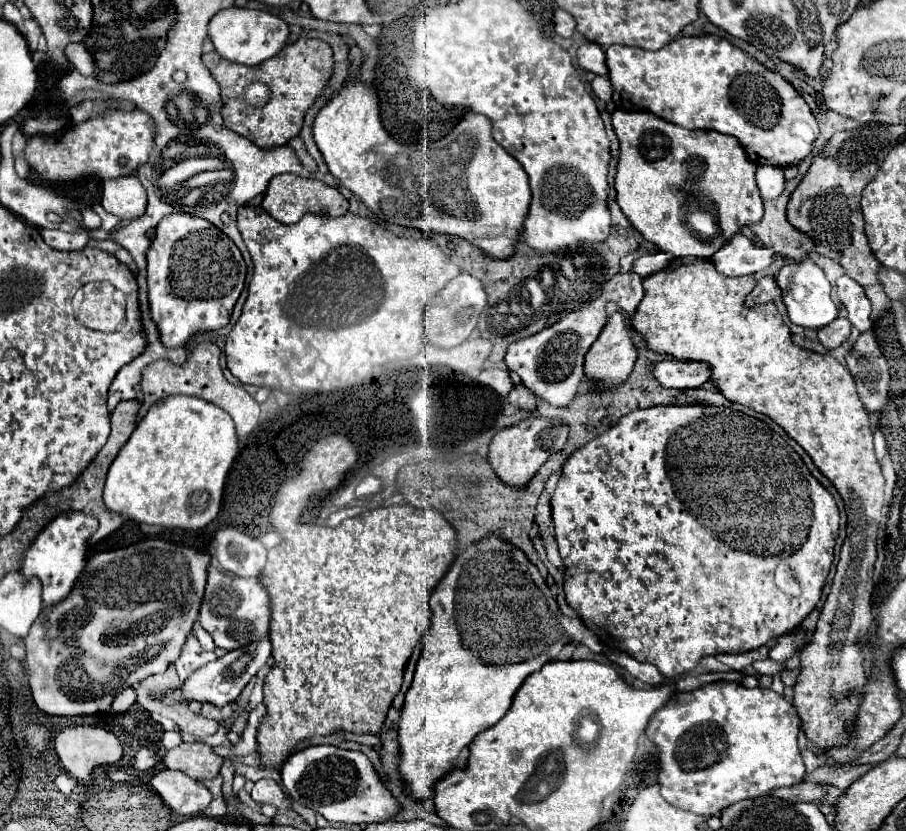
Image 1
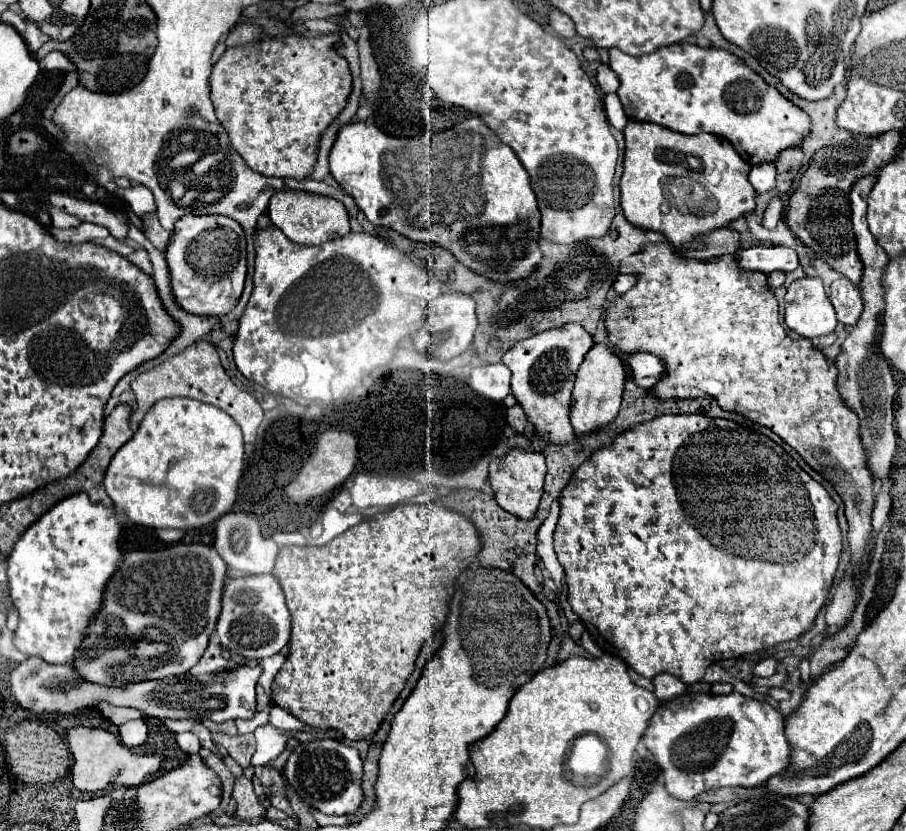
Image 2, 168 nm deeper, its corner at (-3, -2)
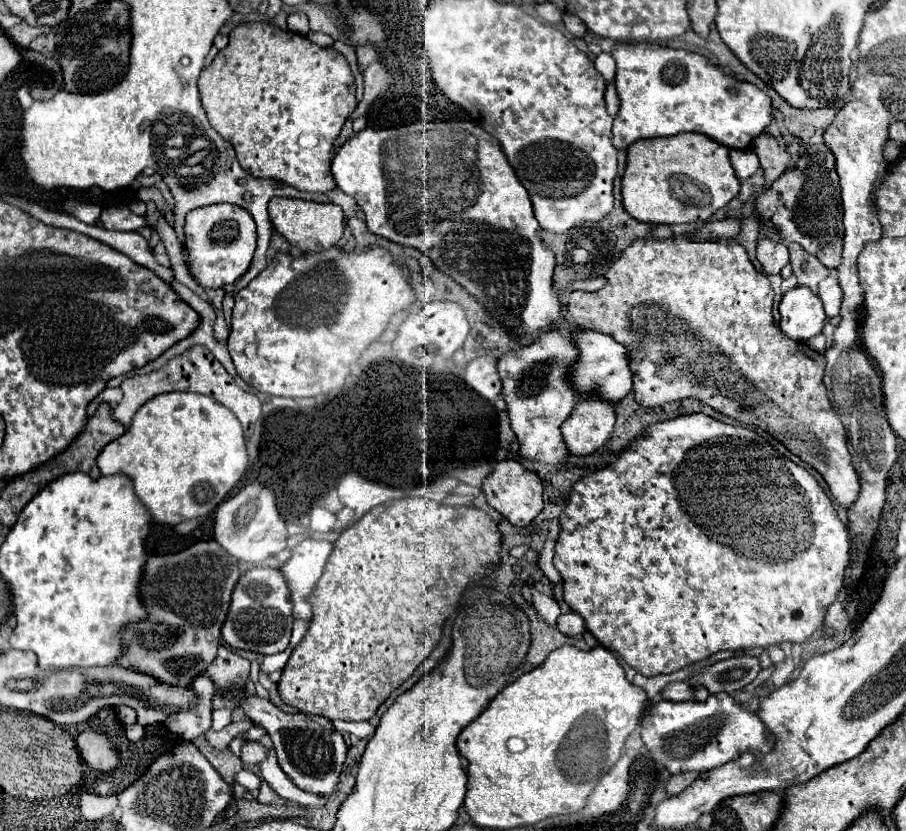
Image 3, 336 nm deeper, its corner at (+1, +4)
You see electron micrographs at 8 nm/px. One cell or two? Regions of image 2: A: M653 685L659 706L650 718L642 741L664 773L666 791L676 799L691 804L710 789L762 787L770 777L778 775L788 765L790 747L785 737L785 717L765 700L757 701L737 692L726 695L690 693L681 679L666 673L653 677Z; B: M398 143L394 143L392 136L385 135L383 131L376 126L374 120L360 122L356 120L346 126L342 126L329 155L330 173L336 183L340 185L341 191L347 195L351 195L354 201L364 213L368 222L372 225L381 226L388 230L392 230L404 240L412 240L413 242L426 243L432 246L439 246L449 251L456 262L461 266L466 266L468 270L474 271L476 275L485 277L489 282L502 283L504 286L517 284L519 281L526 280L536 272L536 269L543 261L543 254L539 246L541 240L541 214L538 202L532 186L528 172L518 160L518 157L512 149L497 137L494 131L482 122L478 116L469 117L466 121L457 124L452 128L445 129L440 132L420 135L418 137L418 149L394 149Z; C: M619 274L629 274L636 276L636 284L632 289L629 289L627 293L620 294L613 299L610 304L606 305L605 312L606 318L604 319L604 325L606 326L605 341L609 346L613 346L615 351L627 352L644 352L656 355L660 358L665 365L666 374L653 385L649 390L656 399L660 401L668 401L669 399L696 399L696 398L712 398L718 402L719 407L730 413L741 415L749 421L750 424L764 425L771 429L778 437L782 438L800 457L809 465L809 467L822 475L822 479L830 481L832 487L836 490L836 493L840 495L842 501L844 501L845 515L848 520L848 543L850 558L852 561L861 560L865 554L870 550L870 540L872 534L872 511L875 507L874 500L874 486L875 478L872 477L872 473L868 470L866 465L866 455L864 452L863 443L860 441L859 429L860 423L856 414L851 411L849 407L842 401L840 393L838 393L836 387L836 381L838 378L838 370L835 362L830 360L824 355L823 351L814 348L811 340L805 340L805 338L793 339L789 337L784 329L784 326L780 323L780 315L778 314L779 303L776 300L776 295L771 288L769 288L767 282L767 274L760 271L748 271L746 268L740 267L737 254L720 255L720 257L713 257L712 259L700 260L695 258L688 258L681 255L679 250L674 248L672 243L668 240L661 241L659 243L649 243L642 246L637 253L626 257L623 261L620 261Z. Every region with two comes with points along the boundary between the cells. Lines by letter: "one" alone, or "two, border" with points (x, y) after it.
A: two, border (687, 692), (673, 698), (659, 702)
B: one
C: one

